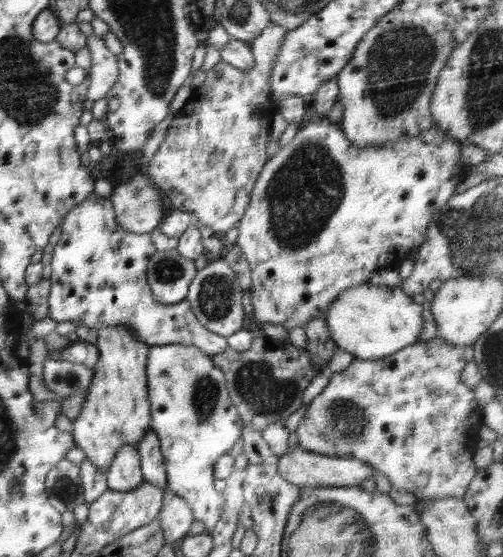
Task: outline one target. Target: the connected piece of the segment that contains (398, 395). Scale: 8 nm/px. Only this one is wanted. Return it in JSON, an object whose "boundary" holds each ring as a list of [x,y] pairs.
{"boundary":[[[437,337],[376,360],[355,357],[345,370],[330,373],[327,387],[308,404],[305,417],[295,431],[298,445],[322,456],[362,461],[383,473],[392,488],[411,492],[418,502],[443,497],[463,498],[478,472],[473,456],[479,447],[479,430],[483,424],[482,407],[474,398],[474,390],[464,386],[461,380],[462,371],[473,360],[472,346],[452,346]]]}

